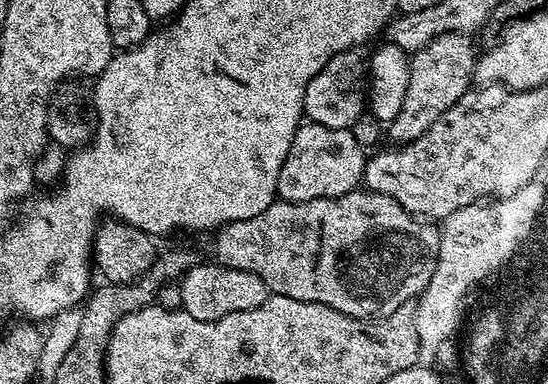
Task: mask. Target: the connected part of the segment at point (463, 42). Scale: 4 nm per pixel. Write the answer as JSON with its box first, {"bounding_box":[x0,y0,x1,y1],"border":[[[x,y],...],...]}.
{"bounding_box":[386,33,478,146],"border":[[[461,33],[441,35],[411,55],[404,103],[398,116],[388,124],[386,130],[391,143],[401,146],[420,138],[469,91],[478,57],[478,50],[475,50],[470,39],[469,35]]]}

